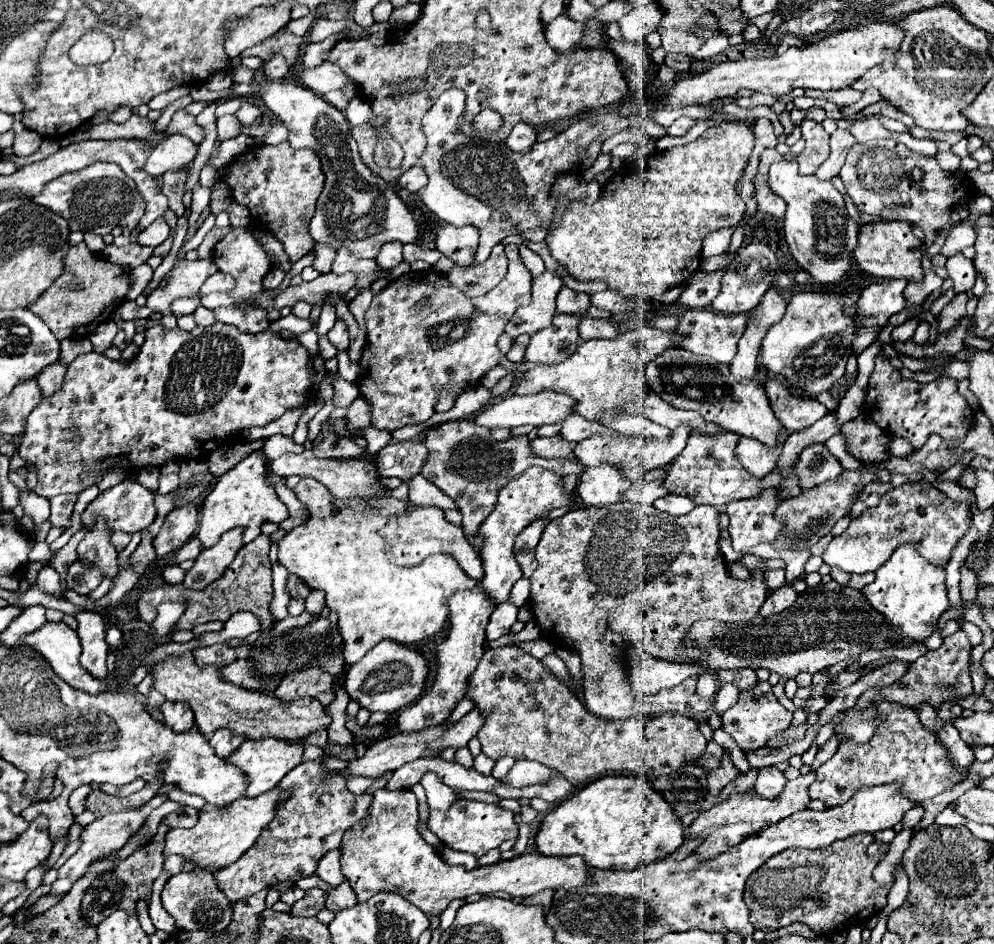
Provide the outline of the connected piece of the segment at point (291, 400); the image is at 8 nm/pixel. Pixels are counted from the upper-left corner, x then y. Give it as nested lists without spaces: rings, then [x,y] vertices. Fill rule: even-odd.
[[[215,322],[207,328],[203,326],[195,326],[191,332],[185,332],[181,328],[165,328],[165,326],[151,326],[145,330],[145,344],[141,346],[141,352],[131,360],[131,362],[119,362],[119,360],[109,360],[101,354],[89,352],[89,354],[81,354],[77,356],[69,366],[67,366],[67,374],[63,380],[63,388],[59,392],[53,392],[51,396],[43,396],[39,408],[35,408],[31,412],[31,416],[27,418],[27,428],[19,446],[19,456],[23,460],[29,460],[37,466],[37,478],[39,478],[39,486],[37,486],[37,494],[51,498],[57,494],[77,494],[81,490],[85,490],[87,486],[95,484],[95,478],[99,478],[99,474],[103,474],[107,468],[125,468],[125,471],[132,472],[141,468],[141,466],[161,466],[165,460],[169,458],[202,458],[209,455],[212,449],[216,449],[222,445],[223,440],[229,440],[233,430],[241,430],[241,428],[251,428],[251,426],[265,426],[277,418],[281,418],[281,414],[285,414],[287,410],[293,408],[307,408],[309,400],[313,396],[311,388],[311,370],[309,370],[309,352],[305,358],[305,348],[295,340],[285,340],[281,336],[269,334],[269,332],[259,332],[259,334],[243,334],[239,332],[235,326],[223,324],[223,322]],[[71,426],[79,426],[79,440],[77,442],[77,432],[71,430]],[[89,468],[91,476],[87,480],[79,480],[77,476],[81,474],[81,470]]]

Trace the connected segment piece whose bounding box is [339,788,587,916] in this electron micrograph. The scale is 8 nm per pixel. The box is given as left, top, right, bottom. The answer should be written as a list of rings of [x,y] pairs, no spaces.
[[[379,788],[373,792],[369,818],[349,828],[341,844],[341,870],[357,894],[357,900],[369,900],[381,890],[391,890],[413,902],[425,914],[439,916],[451,900],[471,894],[507,892],[513,898],[531,896],[545,888],[575,888],[587,882],[587,864],[581,856],[543,856],[521,854],[493,866],[465,870],[447,864],[435,848],[417,834],[417,798],[411,790]]]

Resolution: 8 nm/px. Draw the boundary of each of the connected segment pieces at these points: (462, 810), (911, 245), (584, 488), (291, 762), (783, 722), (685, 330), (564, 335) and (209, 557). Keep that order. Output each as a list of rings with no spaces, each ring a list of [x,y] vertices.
[[[457,800],[455,804],[451,804],[451,808],[447,812],[429,810],[427,826],[445,846],[449,846],[453,850],[469,852],[477,858],[481,858],[483,854],[487,854],[493,848],[499,848],[501,842],[505,842],[509,838],[517,838],[517,824],[515,824],[513,812],[493,806],[493,804],[477,802],[477,800]]]
[[[879,220],[879,222],[865,222],[859,226],[859,244],[853,252],[855,262],[867,274],[877,278],[907,278],[907,280],[921,280],[921,246],[923,242],[913,236],[913,230],[907,222],[901,220]]]
[[[601,464],[597,468],[587,468],[577,484],[577,494],[581,496],[581,500],[587,506],[605,506],[605,504],[613,504],[619,502],[619,496],[631,486],[629,480],[623,480],[619,468],[611,468],[611,464]]]
[[[263,738],[263,740],[245,740],[235,752],[231,752],[231,756],[227,756],[225,760],[229,764],[235,764],[247,778],[247,788],[245,788],[245,796],[247,798],[255,798],[271,788],[275,788],[279,784],[279,780],[297,764],[301,764],[301,754],[303,748],[299,746],[291,746],[287,740],[277,740],[277,738]]]
[[[759,680],[759,684],[755,684],[755,688],[749,688],[747,692],[741,692],[739,702],[735,706],[731,706],[729,710],[725,710],[721,714],[721,728],[729,736],[733,736],[733,740],[739,744],[739,748],[743,752],[749,752],[749,750],[763,748],[769,738],[773,738],[779,732],[783,732],[785,728],[789,728],[791,718],[793,718],[793,714],[779,704],[775,694],[771,692],[769,682]]]
[[[687,308],[681,312],[681,320],[675,328],[675,334],[683,336],[683,340],[679,340],[679,344],[677,344],[677,348],[689,350],[689,352],[695,352],[701,356],[709,356],[715,362],[731,364],[731,358],[737,352],[737,342],[745,332],[745,324],[747,324],[745,314],[727,316],[727,314],[715,312],[711,308]]]
[[[555,314],[549,328],[543,328],[531,336],[531,344],[525,350],[525,358],[531,364],[555,364],[571,356],[577,346],[577,316]]]
[[[241,528],[225,532],[215,546],[201,550],[193,568],[185,574],[185,586],[191,590],[203,590],[213,580],[217,580],[243,546],[241,532]]]

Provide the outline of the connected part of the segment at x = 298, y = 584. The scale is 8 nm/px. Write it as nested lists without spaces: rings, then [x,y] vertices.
[[[289,576],[289,582],[287,582],[287,590],[293,598],[307,598],[307,594],[311,592],[311,588],[307,584],[303,584],[297,576]]]

